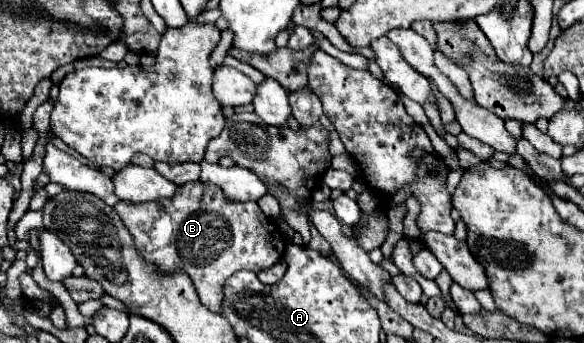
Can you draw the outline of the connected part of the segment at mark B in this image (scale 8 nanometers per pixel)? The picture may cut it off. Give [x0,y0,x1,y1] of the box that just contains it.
[116,183,286,311]

